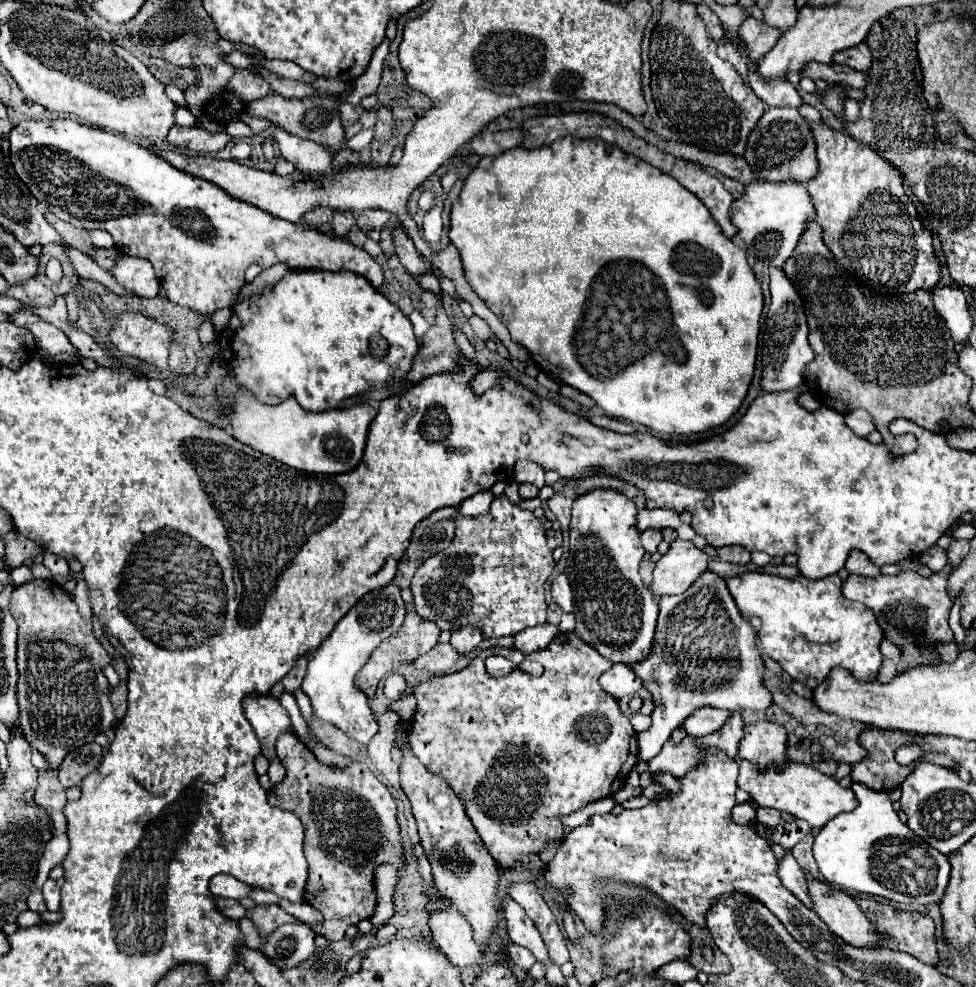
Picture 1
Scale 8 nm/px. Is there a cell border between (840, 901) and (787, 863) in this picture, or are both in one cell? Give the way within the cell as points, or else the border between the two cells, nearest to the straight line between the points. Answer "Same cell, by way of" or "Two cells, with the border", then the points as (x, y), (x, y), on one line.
Two cells, with the border (805, 873), (805, 879), (807, 880), (808, 892), (811, 898), (812, 909)

